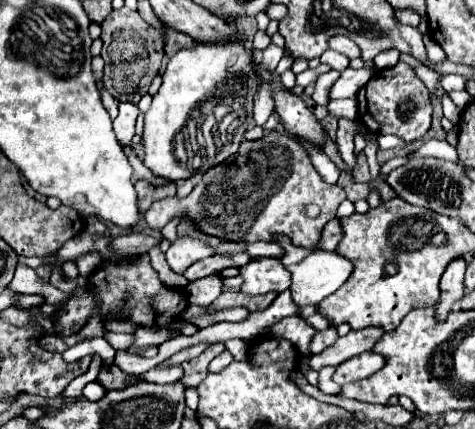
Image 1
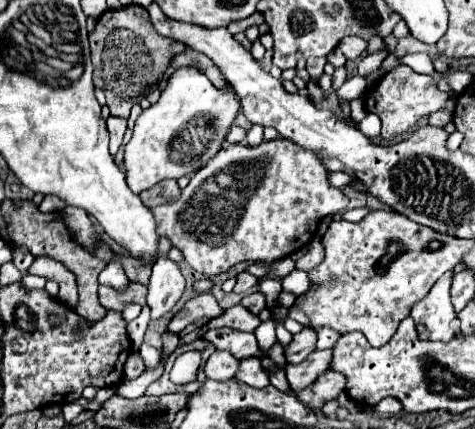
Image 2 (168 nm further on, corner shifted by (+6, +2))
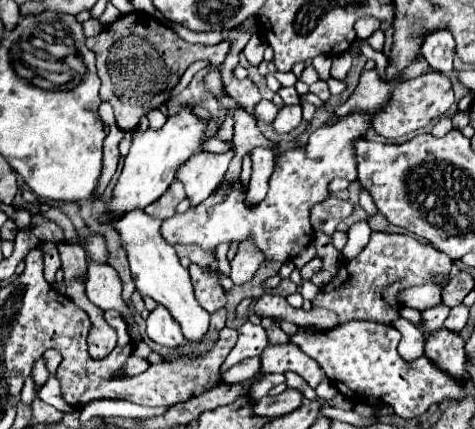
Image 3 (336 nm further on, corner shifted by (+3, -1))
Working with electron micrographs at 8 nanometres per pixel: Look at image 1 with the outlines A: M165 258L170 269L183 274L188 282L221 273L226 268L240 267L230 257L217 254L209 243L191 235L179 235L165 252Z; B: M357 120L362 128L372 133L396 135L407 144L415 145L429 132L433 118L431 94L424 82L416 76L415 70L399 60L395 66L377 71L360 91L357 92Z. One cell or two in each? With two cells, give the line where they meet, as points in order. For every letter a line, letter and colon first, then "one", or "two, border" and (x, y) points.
A: two, border (217, 254), (194, 261), (183, 273)
B: one

